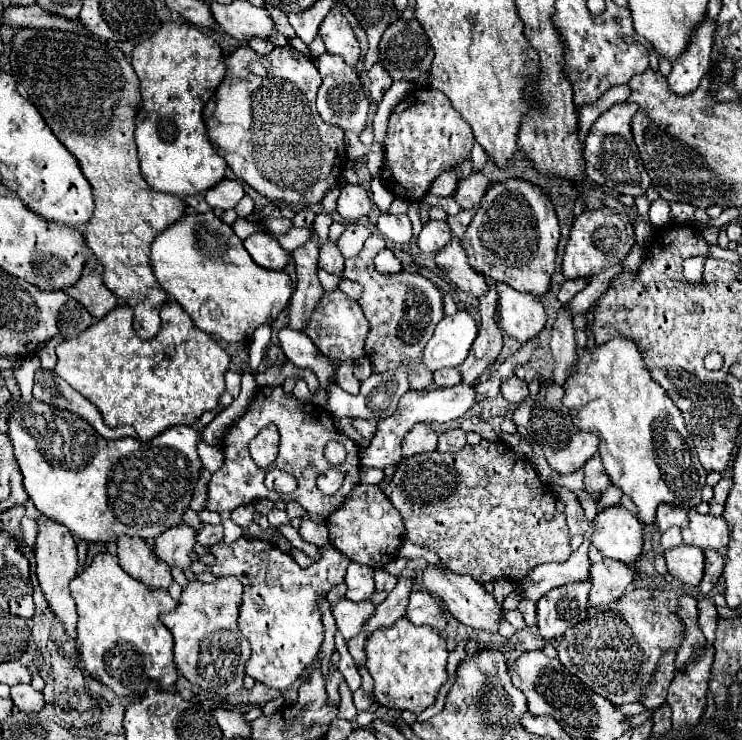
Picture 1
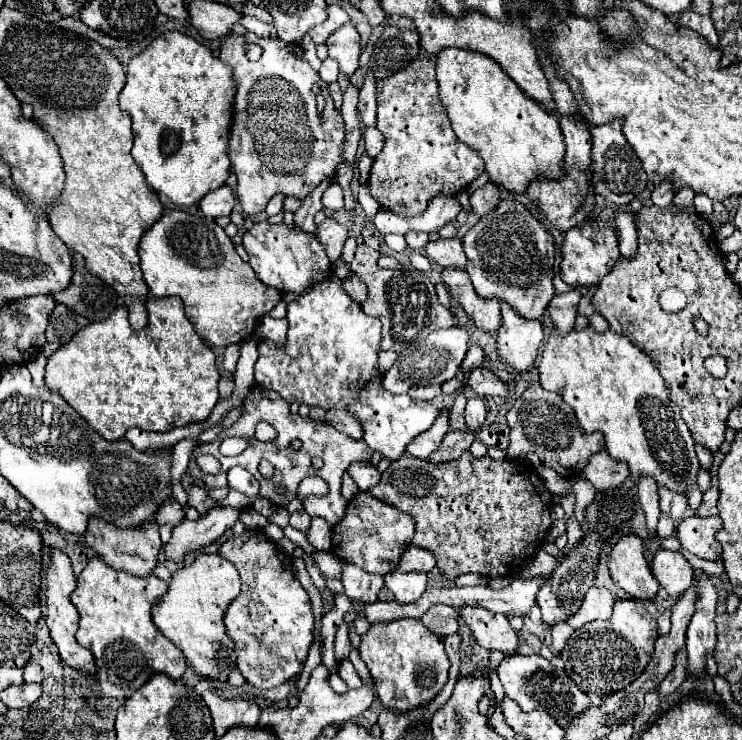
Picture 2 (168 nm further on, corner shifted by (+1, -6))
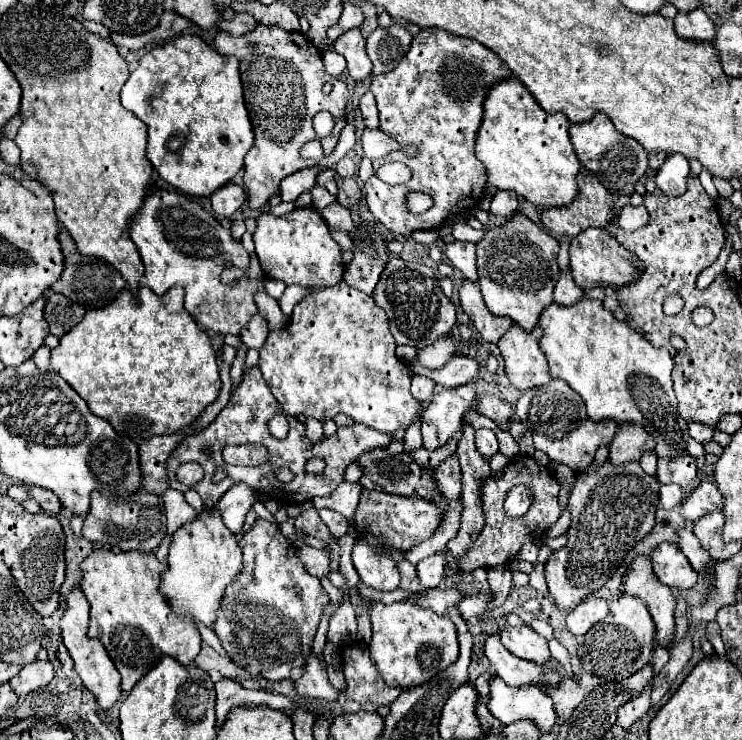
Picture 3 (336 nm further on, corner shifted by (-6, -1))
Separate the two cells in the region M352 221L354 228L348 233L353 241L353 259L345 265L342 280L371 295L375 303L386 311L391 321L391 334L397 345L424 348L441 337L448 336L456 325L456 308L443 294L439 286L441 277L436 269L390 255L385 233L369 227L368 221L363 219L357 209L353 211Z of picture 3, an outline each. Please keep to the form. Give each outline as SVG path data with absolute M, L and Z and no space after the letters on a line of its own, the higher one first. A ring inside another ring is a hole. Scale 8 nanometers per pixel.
M355 209L354 228L348 231L353 241L353 259L345 265L343 281L367 295L372 295L385 270L390 253L386 247L386 235L369 227L368 221Z
M391 255L381 273L371 297L386 311L397 345L427 347L441 337L448 336L456 325L456 308L443 294L439 286L441 277L435 270L423 263L403 261L401 257Z

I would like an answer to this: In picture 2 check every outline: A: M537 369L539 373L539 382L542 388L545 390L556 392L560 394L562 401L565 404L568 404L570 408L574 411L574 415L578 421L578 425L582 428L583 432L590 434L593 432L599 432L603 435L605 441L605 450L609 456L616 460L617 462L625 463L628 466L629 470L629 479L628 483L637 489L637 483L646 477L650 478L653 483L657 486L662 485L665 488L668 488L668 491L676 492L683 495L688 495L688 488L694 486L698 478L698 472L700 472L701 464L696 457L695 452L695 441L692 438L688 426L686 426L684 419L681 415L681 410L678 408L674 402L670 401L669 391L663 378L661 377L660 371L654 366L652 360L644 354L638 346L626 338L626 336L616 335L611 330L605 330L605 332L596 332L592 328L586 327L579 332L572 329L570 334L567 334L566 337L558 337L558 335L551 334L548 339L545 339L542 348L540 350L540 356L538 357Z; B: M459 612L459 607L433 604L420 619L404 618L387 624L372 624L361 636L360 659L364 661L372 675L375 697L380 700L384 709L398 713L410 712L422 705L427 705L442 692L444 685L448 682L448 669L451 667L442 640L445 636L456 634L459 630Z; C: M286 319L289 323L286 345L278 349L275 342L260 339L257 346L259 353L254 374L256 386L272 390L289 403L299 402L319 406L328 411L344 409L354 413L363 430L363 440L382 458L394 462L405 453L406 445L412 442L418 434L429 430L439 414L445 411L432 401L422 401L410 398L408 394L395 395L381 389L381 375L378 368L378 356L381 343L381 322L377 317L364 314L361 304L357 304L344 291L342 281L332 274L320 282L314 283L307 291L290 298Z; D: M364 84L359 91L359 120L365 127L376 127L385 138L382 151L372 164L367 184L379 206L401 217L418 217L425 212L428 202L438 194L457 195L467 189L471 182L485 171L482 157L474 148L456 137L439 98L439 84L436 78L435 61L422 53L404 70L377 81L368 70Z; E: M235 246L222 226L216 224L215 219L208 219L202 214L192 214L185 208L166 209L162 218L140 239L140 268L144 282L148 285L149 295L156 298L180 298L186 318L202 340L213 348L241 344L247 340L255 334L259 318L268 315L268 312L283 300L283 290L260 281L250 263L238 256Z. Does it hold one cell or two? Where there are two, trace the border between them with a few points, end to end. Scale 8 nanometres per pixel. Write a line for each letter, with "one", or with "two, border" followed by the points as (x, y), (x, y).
A: one
B: two, border (418, 619), (430, 629), (442, 639)
C: one
D: two, border (377, 81), (376, 104), (375, 126)
E: one

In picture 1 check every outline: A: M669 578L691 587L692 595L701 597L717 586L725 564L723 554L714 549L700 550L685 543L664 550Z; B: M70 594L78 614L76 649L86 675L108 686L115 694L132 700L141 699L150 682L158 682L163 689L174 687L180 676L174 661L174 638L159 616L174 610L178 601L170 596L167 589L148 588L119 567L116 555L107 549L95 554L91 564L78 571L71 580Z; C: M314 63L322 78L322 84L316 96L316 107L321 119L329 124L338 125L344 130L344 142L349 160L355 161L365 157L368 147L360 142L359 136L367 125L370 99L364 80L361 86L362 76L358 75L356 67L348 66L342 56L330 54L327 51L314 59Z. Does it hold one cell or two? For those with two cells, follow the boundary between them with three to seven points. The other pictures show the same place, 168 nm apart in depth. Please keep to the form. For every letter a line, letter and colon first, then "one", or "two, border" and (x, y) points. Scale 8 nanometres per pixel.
A: two, border (703, 551), (702, 577), (700, 582), (691, 588)
B: one
C: one

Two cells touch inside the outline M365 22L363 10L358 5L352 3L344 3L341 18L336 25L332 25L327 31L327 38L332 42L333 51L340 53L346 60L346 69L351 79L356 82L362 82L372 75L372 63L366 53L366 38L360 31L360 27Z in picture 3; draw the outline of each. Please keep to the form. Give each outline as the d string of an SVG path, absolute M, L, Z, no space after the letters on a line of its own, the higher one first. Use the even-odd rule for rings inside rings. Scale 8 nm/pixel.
M344 3L341 18L336 25L332 25L327 31L328 40L335 41L340 35L349 31L350 29L360 28L365 22L365 15L363 10L358 5L352 3Z
M360 28L350 29L343 33L343 35L340 35L335 41L332 41L331 47L333 48L333 51L340 53L342 57L345 57L346 69L351 79L356 82L362 82L365 81L369 75L372 75L372 63L366 53L366 38L363 38Z

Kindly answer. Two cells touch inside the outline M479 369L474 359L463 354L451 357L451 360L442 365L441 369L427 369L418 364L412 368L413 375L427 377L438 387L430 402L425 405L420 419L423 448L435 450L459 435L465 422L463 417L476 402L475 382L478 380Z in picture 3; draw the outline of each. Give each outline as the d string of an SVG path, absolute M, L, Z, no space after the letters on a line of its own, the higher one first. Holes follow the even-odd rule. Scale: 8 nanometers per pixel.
M457 354L442 365L441 369L432 370L416 364L412 368L412 374L431 379L438 388L454 388L465 383L476 382L479 369L474 359Z
M476 383L454 388L438 388L425 405L420 419L423 448L435 450L457 437L464 418L476 402Z

